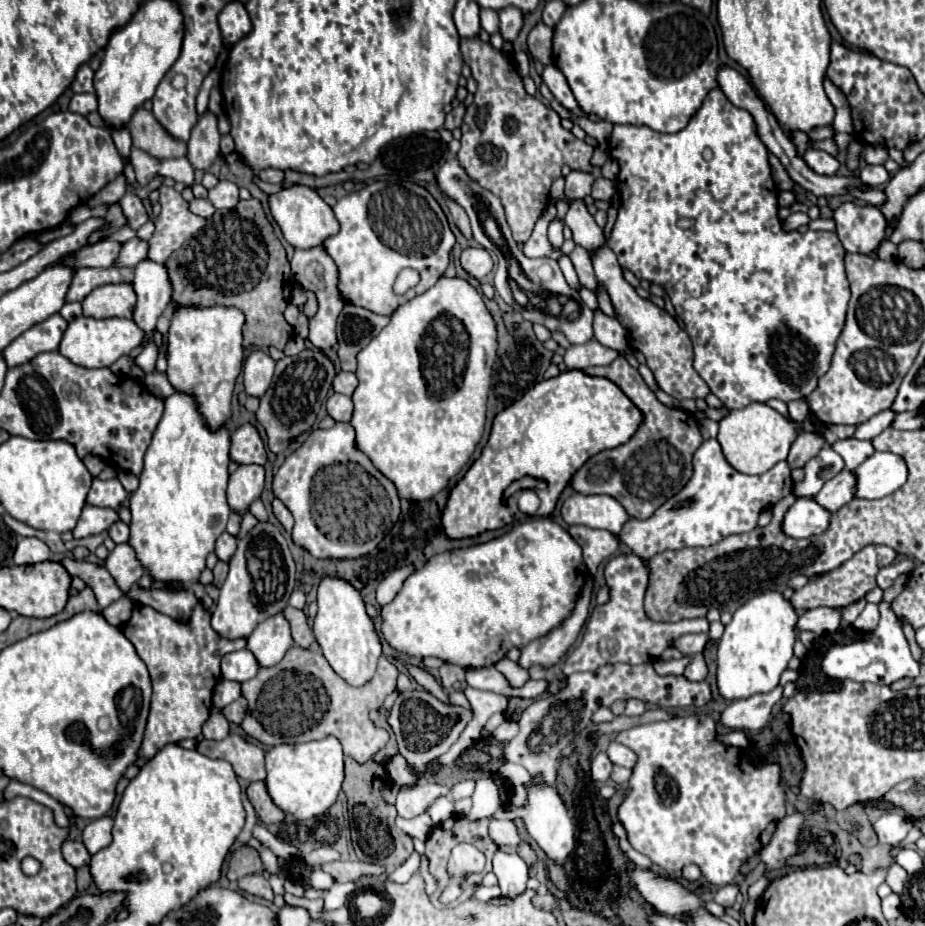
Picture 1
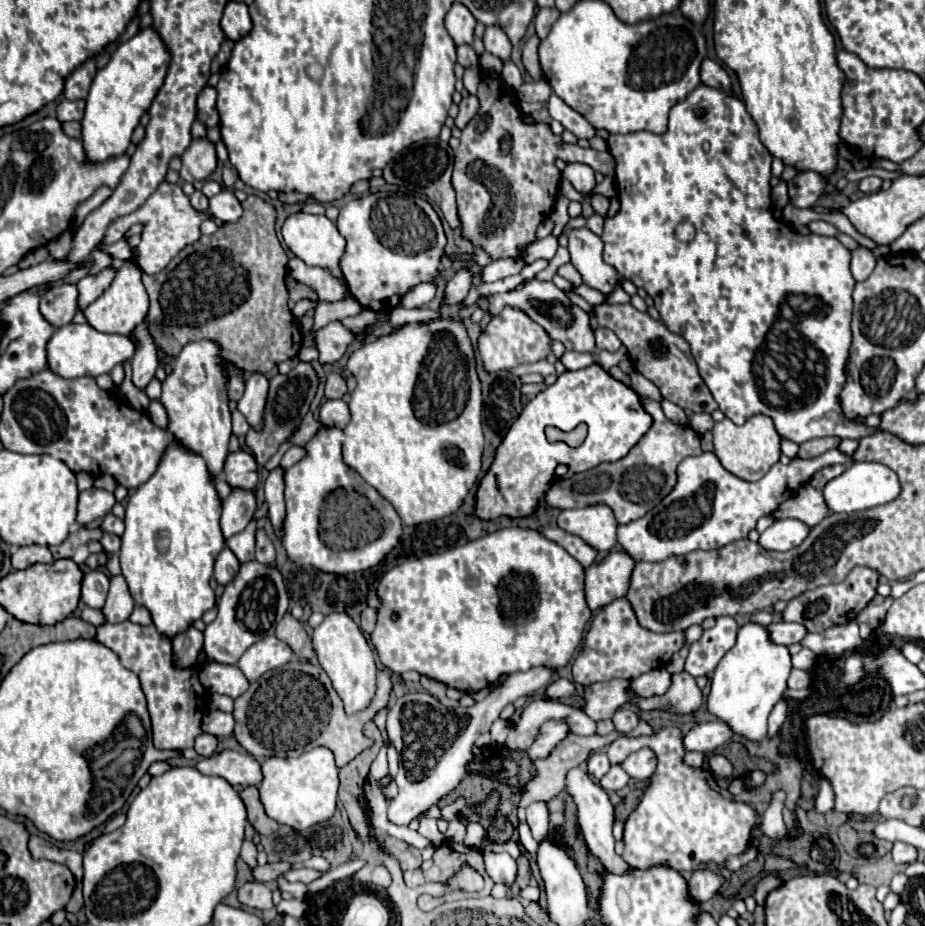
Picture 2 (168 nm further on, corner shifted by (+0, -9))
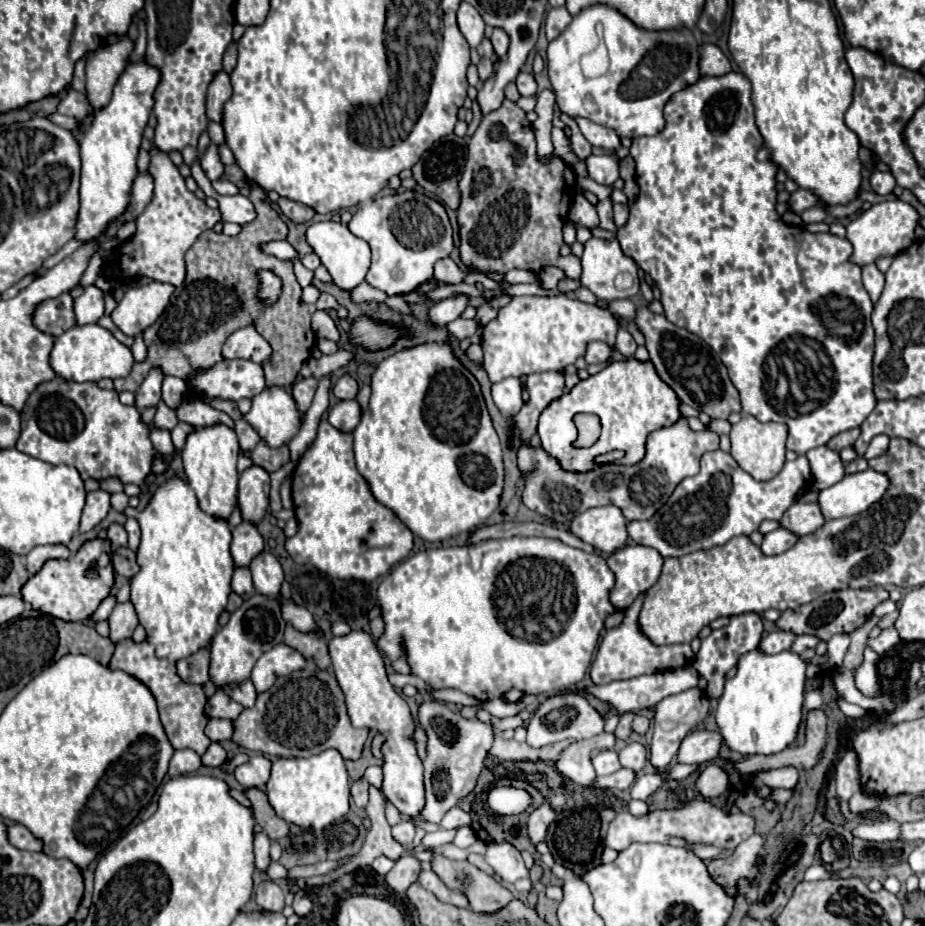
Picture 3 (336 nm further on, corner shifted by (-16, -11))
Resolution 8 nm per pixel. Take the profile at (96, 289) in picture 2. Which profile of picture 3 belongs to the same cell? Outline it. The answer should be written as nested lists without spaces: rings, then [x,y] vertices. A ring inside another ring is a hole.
[[[94,285],[84,289],[84,293],[74,299],[74,315],[76,315],[76,325],[96,323],[104,315],[102,291]]]

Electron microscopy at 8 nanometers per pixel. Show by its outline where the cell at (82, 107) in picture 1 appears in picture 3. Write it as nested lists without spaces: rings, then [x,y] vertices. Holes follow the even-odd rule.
[[[66,89],[66,93],[62,95],[56,111],[62,113],[62,115],[70,115],[70,117],[76,117],[76,119],[84,119],[86,115],[92,113],[92,107],[90,107],[88,99],[84,97],[84,93],[74,91],[74,89]]]

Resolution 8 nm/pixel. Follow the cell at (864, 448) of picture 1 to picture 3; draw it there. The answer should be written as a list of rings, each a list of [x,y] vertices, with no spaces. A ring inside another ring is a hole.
[[[720,449],[708,451],[700,459],[700,473],[680,481],[670,495],[670,503],[664,503],[654,517],[630,521],[628,535],[638,545],[654,547],[662,557],[682,557],[694,551],[706,551],[728,543],[736,535],[750,535],[764,519],[778,521],[810,479],[812,475],[804,455],[784,463],[774,479],[756,481],[738,467],[730,453]]]

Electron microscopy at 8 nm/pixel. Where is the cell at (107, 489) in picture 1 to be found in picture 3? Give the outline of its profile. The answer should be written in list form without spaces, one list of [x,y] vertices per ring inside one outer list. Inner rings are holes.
[[[90,491],[86,495],[86,505],[84,505],[84,511],[82,511],[82,521],[80,521],[80,533],[86,533],[90,531],[92,527],[96,527],[106,515],[108,515],[108,509],[110,509],[110,493],[106,491]]]

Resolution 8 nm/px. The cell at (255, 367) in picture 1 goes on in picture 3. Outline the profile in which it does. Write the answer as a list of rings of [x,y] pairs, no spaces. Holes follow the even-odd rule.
[[[282,387],[264,389],[252,399],[252,409],[242,417],[256,429],[260,439],[274,449],[288,445],[302,425],[302,413],[292,395]]]

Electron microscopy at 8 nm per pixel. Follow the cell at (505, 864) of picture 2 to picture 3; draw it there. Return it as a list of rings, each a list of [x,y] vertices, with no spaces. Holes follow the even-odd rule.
[[[490,843],[484,853],[484,859],[504,883],[514,883],[522,877],[528,877],[524,859],[512,843]]]

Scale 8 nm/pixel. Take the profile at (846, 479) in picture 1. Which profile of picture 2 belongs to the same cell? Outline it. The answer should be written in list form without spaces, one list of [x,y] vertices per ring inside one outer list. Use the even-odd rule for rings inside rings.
[[[804,483],[796,495],[792,495],[788,501],[784,501],[784,505],[780,505],[780,509],[776,509],[774,519],[800,519],[806,525],[814,527],[818,525],[824,517],[830,515],[830,509],[824,501],[822,491],[812,489],[810,483]]]

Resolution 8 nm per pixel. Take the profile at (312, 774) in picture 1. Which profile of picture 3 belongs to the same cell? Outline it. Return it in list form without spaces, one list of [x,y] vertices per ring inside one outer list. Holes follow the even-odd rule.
[[[328,749],[308,759],[296,759],[296,757],[276,759],[272,763],[272,775],[266,793],[276,815],[286,823],[294,823],[304,829],[314,829],[314,827],[324,829],[348,813],[350,783],[342,755],[338,751]],[[308,807],[316,807],[316,815],[312,809],[308,811]]]

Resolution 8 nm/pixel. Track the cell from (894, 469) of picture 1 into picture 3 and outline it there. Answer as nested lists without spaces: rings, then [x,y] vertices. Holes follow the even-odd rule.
[[[866,469],[862,473],[844,475],[836,485],[822,489],[818,493],[818,505],[826,521],[858,515],[876,503],[886,489],[888,477],[874,469]]]

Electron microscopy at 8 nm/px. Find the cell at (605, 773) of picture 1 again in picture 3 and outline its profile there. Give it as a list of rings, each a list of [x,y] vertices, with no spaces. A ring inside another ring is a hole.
[[[606,749],[606,751],[600,751],[598,755],[594,755],[592,765],[596,769],[596,775],[610,775],[622,767],[618,761],[618,753],[612,749]]]

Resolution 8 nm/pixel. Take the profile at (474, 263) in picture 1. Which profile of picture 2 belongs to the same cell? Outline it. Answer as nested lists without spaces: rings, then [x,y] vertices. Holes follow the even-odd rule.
[[[468,265],[458,269],[454,273],[454,277],[446,285],[446,299],[444,299],[444,303],[452,305],[452,303],[458,303],[458,301],[464,301],[468,291],[470,291],[470,287],[472,287],[472,281],[474,281],[474,273],[472,273],[472,269]]]

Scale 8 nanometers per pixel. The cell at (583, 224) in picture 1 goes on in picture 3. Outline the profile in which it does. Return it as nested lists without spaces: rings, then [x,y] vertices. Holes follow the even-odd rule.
[[[592,237],[584,243],[584,253],[582,253],[582,275],[580,275],[580,283],[586,285],[598,299],[604,299],[604,301],[612,301],[612,299],[630,299],[634,297],[638,291],[640,291],[640,285],[638,285],[638,267],[634,263],[632,257],[624,255],[618,239],[598,239],[598,237]],[[618,275],[630,275],[632,283],[630,287],[626,289],[620,289],[616,285],[616,277]]]

